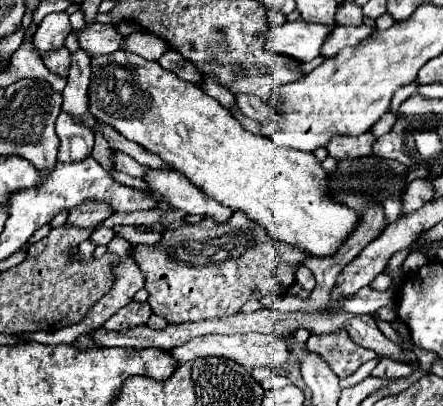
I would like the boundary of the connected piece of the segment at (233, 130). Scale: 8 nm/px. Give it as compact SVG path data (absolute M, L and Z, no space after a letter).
M127 50L91 58L89 110L99 122L109 124L127 140L141 144L169 162L219 204L229 206L231 210L243 210L249 218L263 224L273 238L297 246L311 256L333 256L357 228L357 212L333 200L327 186L327 172L313 152L281 148L267 136L247 132L215 98L207 96L197 84L179 80L173 72L161 68L159 62L145 60Z

